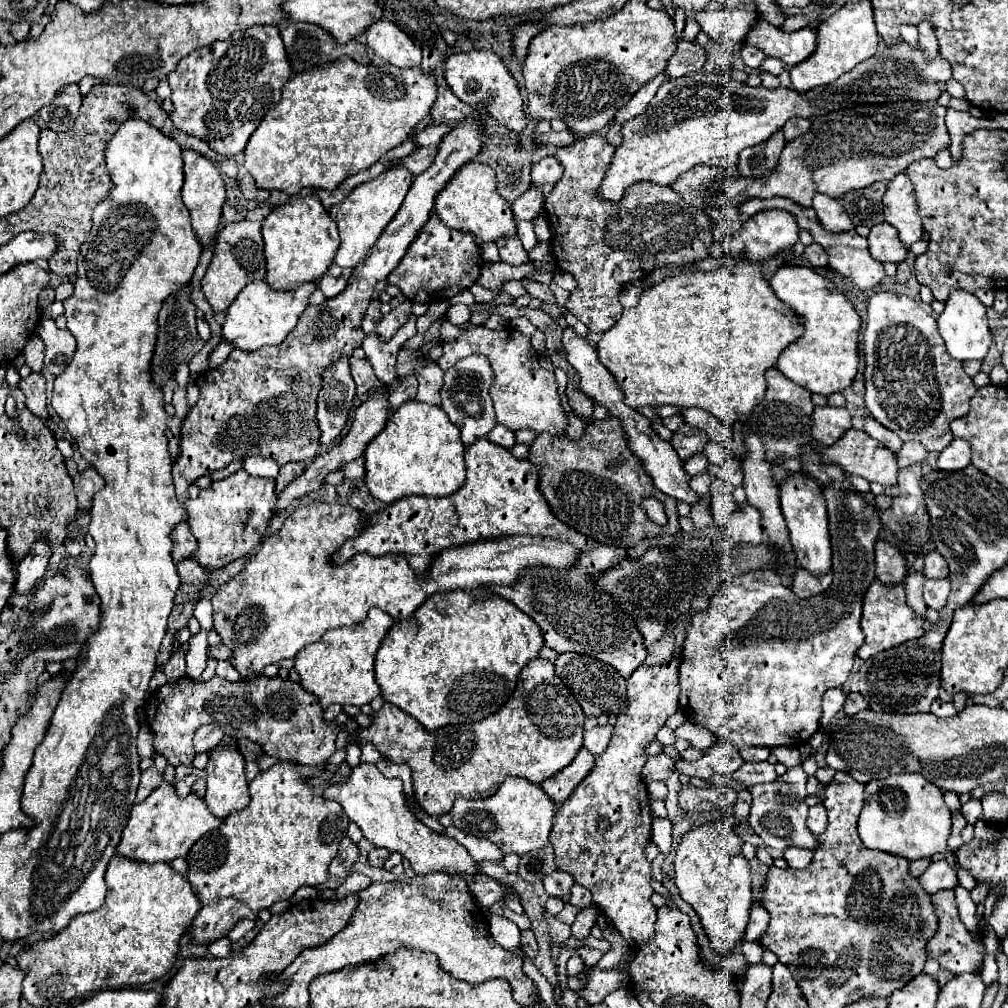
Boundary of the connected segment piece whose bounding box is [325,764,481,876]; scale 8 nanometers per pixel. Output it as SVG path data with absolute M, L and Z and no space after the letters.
M359 764L351 770L351 776L345 784L333 784L333 786L327 786L327 792L325 792L327 800L335 800L343 806L343 810L347 812L349 820L355 822L361 830L363 830L363 836L375 844L375 846L383 846L391 852L399 852L413 868L415 874L431 874L431 872L447 872L447 874L479 874L479 864L469 856L467 848L459 842L455 842L453 838L449 836L443 836L443 834L435 834L433 830L429 830L427 826L423 826L421 822L415 820L415 816L409 812L409 808L403 804L403 784L401 780L393 778L385 778L373 764Z

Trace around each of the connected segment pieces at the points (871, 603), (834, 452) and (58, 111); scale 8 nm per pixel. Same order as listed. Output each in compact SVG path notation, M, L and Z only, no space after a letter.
M873 580L869 590L863 598L863 616L861 616L861 630L865 634L865 644L859 648L857 656L861 660L867 660L883 650L889 650L893 646L899 646L907 640L923 636L923 618L919 618L907 604L905 604L905 590L903 584L887 586L879 580Z
M847 430L833 446L827 446L823 450L823 462L835 462L843 468L845 474L855 474L865 478L867 482L877 482L881 486L895 486L897 484L897 458L885 448L881 446L877 440L873 440L869 434L861 432L861 430Z
M67 84L59 90L59 94L51 100L51 104L39 110L39 118L53 130L53 132L67 132L79 114L81 108L81 94L77 84Z

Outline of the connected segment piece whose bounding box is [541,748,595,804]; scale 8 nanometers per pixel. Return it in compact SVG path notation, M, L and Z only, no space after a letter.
M581 748L579 756L575 756L575 760L569 766L565 766L561 772L557 772L555 776L547 778L541 784L541 790L547 794L551 802L563 804L593 766L595 766L595 758L585 748Z

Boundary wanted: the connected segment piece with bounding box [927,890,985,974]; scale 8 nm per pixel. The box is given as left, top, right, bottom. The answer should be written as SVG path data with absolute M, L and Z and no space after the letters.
M941 890L941 892L933 894L933 900L935 900L937 916L939 916L939 932L935 934L935 938L931 938L927 942L927 956L935 958L941 964L941 968L945 968L953 974L961 974L961 972L979 974L983 968L983 958L985 958L985 944L979 934L969 932L965 928L965 924L961 922L953 890Z

